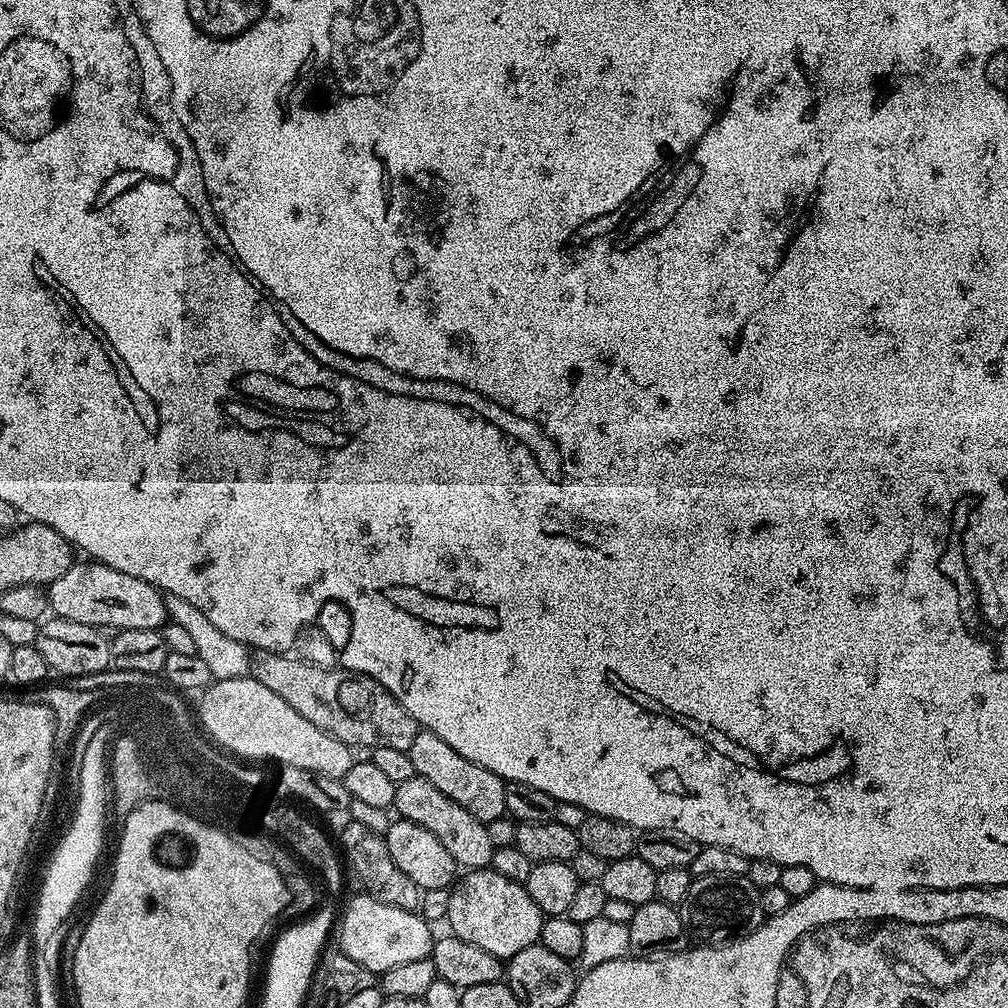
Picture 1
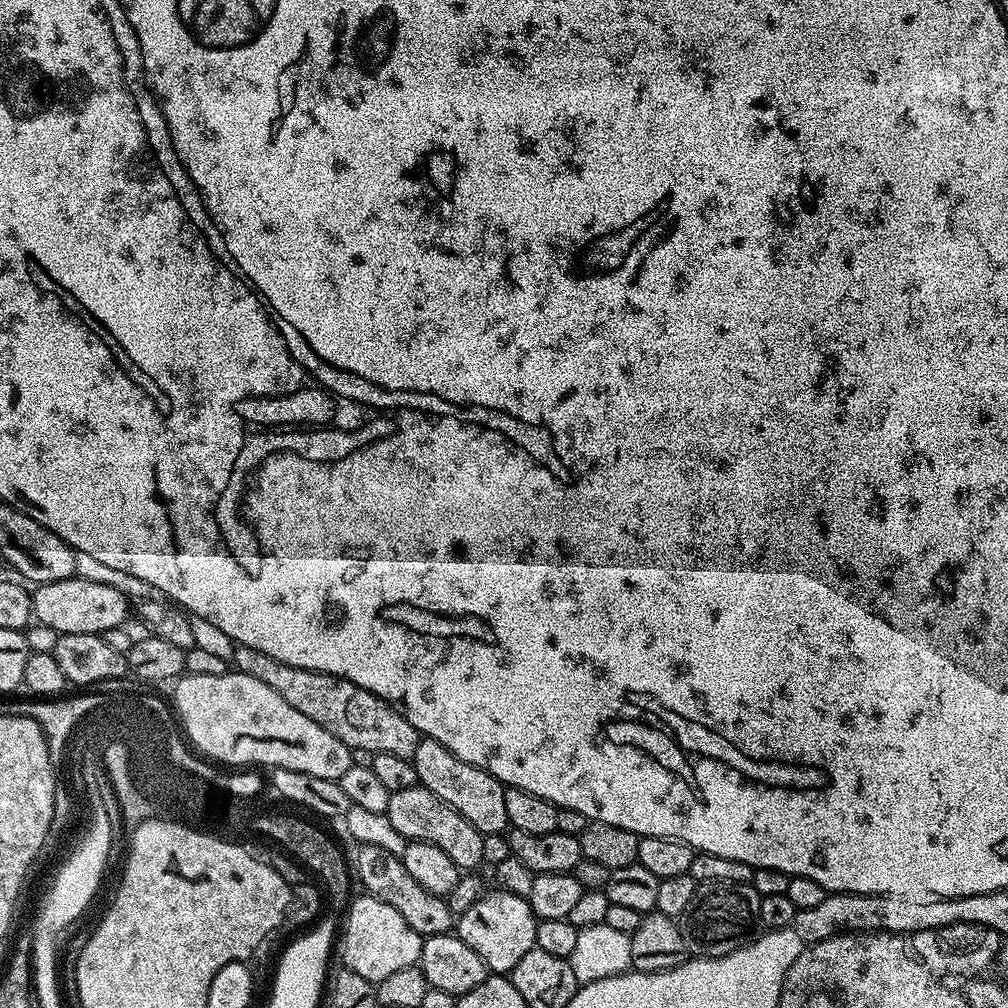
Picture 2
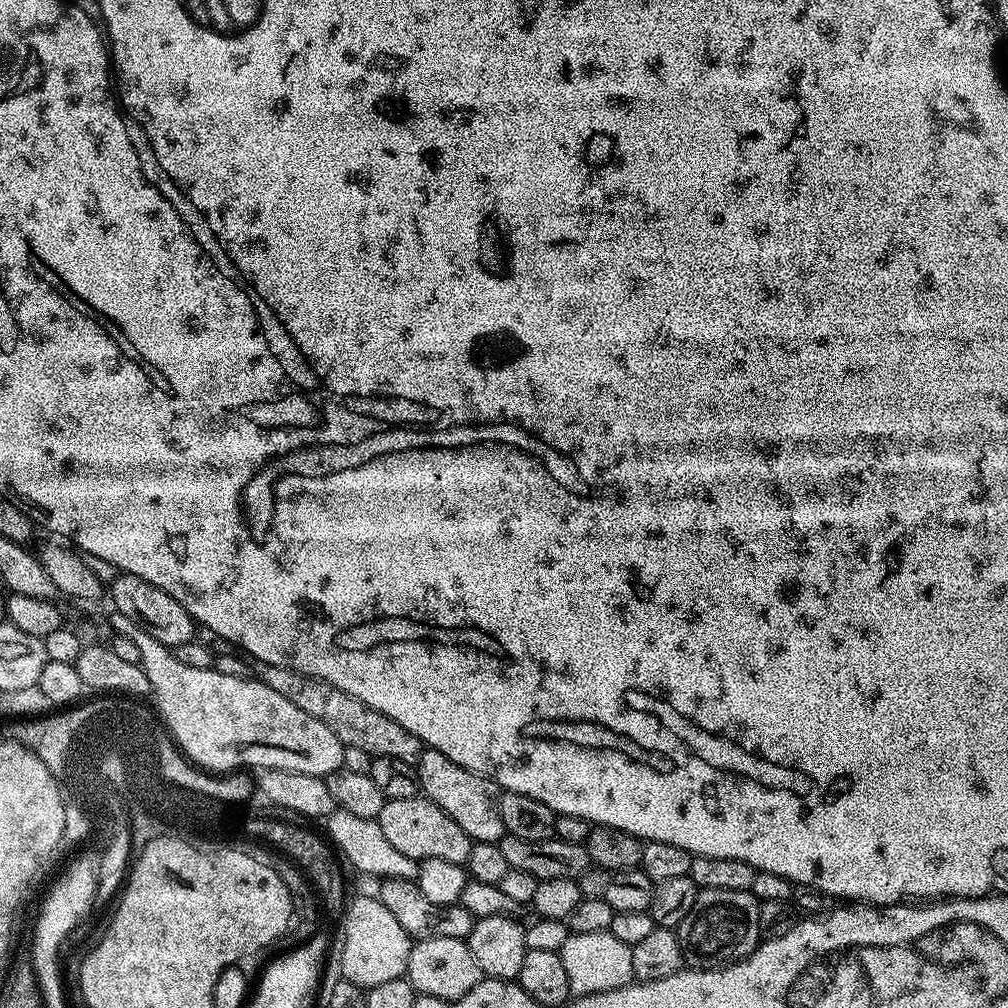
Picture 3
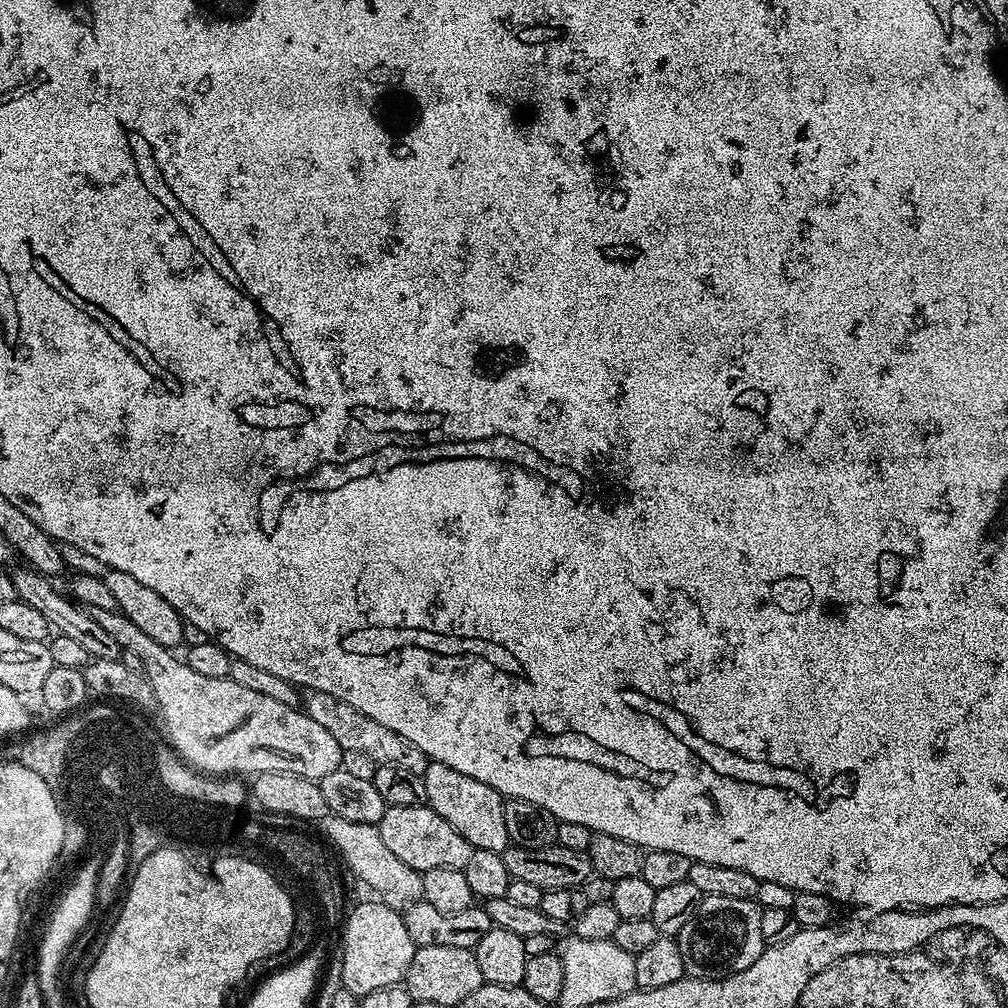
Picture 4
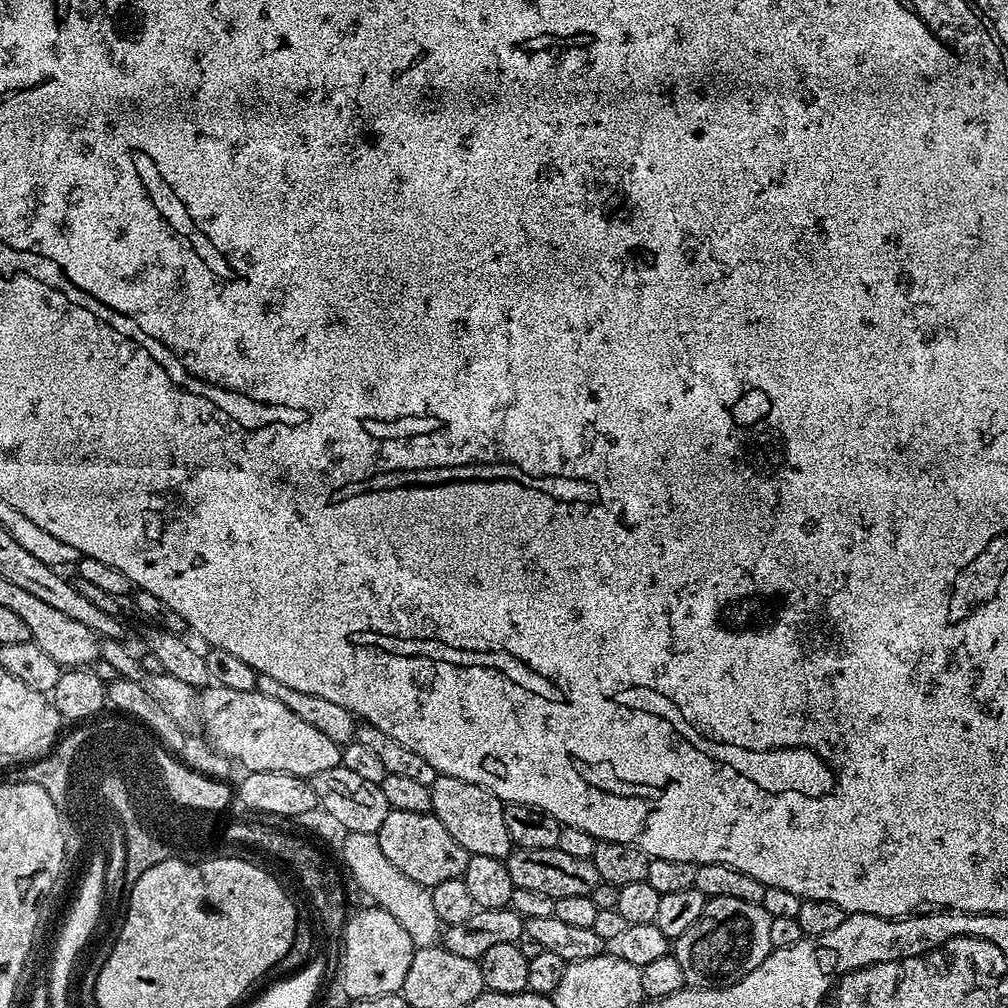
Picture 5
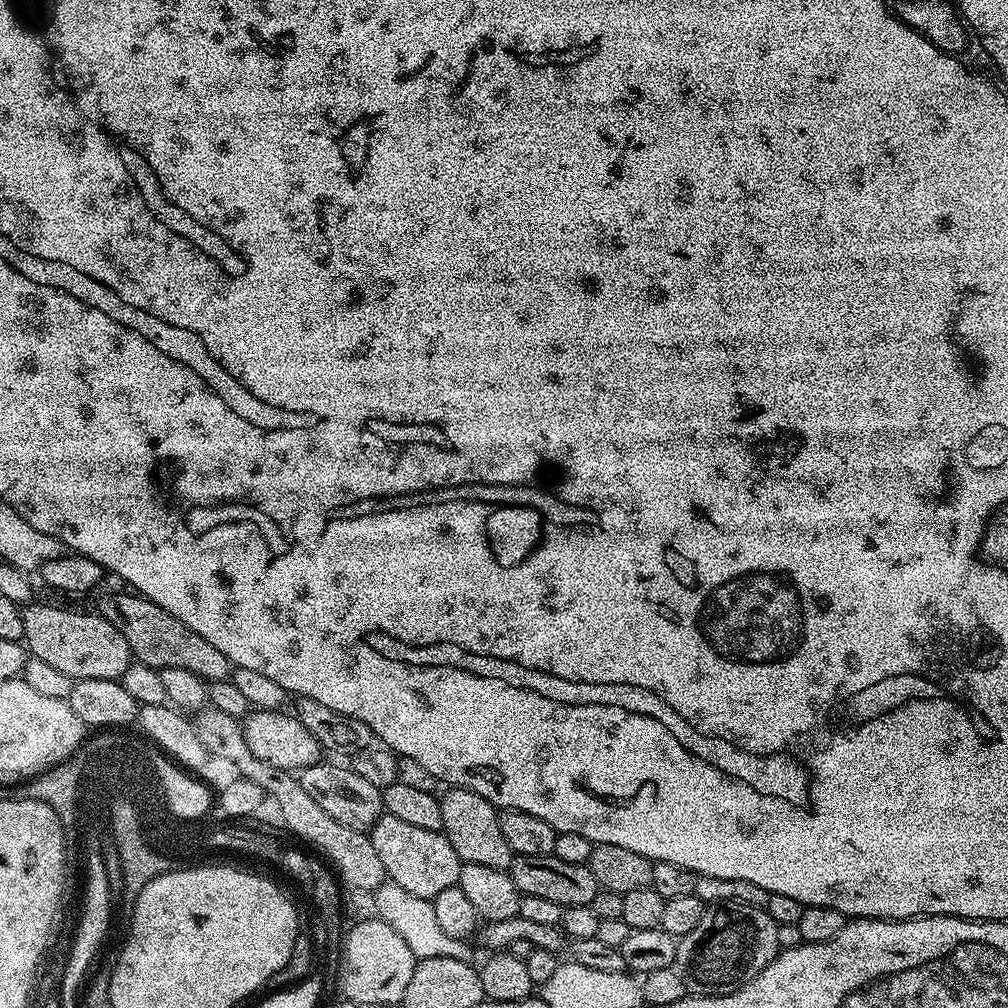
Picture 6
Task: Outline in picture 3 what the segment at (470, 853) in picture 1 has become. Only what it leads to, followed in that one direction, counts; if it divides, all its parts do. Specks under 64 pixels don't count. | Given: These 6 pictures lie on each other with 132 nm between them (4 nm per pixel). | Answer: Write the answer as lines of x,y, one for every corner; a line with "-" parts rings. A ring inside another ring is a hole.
423,795
385,800
375,820
382,828
382,835
401,854
406,854
406,858
417,862
426,858
446,858
446,862
467,865
474,843
470,834
466,834
466,830
462,830
446,810
434,806
434,802

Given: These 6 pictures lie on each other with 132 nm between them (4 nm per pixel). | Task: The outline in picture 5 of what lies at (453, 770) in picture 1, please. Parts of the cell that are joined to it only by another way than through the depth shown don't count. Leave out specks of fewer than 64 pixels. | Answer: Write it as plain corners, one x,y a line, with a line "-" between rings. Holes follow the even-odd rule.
437,775
436,781
430,785
432,789
432,815
450,830
450,835
458,841
469,856
485,856
507,861
514,850
512,839
506,831
503,800
499,800
490,790
482,786
474,786
474,782
466,782
462,778

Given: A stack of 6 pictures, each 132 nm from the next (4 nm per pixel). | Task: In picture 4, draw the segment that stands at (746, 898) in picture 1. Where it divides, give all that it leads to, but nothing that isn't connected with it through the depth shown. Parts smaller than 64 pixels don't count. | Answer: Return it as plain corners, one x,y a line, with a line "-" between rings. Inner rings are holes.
704,897
694,918
690,918
680,935
675,937
678,950
682,950
685,977
694,980
723,980
753,964
766,947
762,938
761,911
755,899

